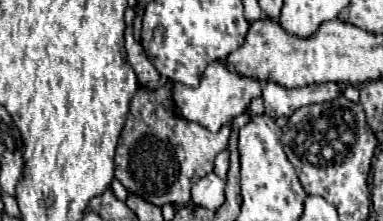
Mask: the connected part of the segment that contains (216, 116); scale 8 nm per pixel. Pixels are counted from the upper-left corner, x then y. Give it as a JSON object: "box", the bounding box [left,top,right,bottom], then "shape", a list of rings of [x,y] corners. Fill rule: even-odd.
{"box":[174,60,262,132],"shape":[[[216,60],[206,68],[198,88],[174,84],[174,102],[178,104],[178,112],[182,112],[186,120],[194,120],[204,128],[210,128],[212,132],[218,132],[224,124],[230,124],[232,118],[242,114],[250,104],[250,100],[258,98],[260,94],[262,94],[262,82],[258,78],[236,74],[222,60]]]}

